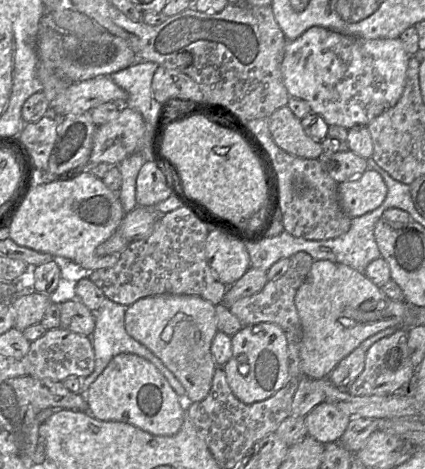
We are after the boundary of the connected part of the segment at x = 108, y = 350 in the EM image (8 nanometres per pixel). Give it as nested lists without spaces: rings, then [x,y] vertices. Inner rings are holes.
[[[105,298],[97,313],[95,313],[95,328],[91,336],[91,342],[95,355],[95,366],[93,372],[90,375],[85,378],[80,378],[80,393],[82,395],[85,395],[84,389],[88,388],[95,381],[95,379],[102,373],[102,371],[106,368],[106,366],[114,356],[121,353],[131,353],[141,356],[154,364],[157,369],[165,376],[177,395],[182,399],[186,399],[186,391],[184,387],[172,374],[172,372],[148,348],[136,341],[126,332],[124,326],[124,317],[126,310],[127,306],[121,305],[109,300],[108,298]]]

